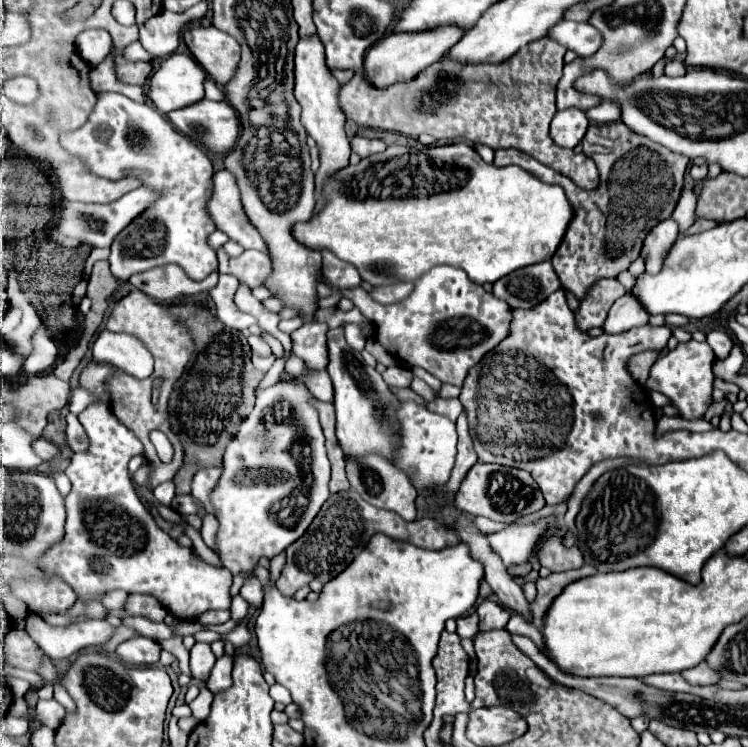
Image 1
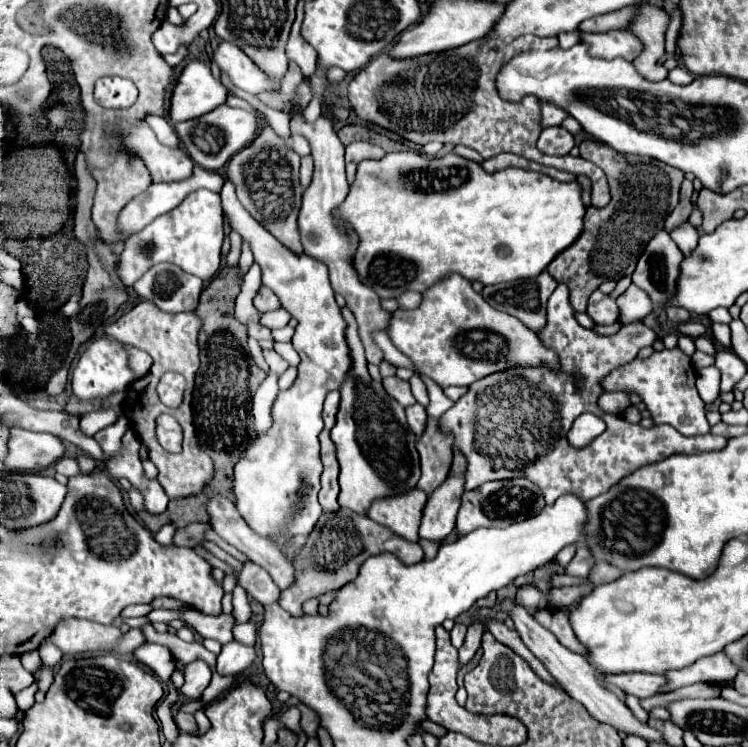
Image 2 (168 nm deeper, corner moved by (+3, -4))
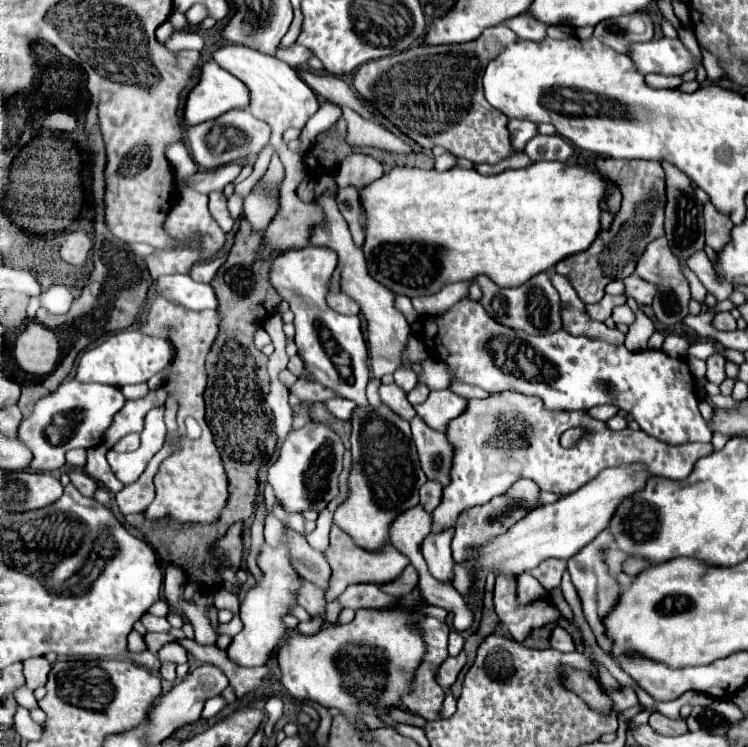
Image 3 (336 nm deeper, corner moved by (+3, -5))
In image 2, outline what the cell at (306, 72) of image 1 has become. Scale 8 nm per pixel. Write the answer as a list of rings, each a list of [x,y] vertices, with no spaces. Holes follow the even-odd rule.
[[[295,107],[295,117],[291,117],[291,135],[303,135],[311,143],[311,157],[315,161],[315,171],[311,185],[303,193],[303,205],[299,213],[299,229],[301,229],[301,243],[307,255],[315,257],[317,261],[323,261],[329,269],[329,281],[335,293],[345,297],[346,306],[354,314],[359,323],[359,337],[365,347],[365,355],[369,363],[379,365],[383,361],[383,353],[377,349],[377,345],[371,341],[371,331],[375,329],[387,329],[391,313],[383,311],[380,304],[380,297],[367,285],[363,285],[351,267],[351,257],[355,251],[355,235],[353,233],[343,233],[337,229],[333,221],[333,209],[343,203],[349,191],[349,183],[345,179],[345,147],[339,141],[335,133],[335,119],[329,113],[323,113],[317,121],[303,121],[303,113],[299,113],[299,107]]]

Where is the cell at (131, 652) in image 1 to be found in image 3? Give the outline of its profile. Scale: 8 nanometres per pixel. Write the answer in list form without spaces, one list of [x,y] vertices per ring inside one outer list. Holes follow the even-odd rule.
[[[165,644],[159,650],[159,660],[161,662],[175,662],[175,664],[185,664],[187,662],[187,650],[181,644]]]

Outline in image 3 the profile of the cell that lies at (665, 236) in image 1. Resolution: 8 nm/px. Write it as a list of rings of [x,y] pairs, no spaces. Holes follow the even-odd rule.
[[[657,238],[657,240],[647,244],[647,248],[641,254],[641,258],[637,262],[637,268],[635,268],[637,276],[641,276],[643,280],[659,286],[659,294],[653,300],[653,312],[655,312],[657,320],[661,324],[665,324],[665,326],[681,324],[685,320],[685,316],[689,314],[689,300],[691,300],[689,282],[681,274],[681,266],[683,264],[679,264],[679,260],[671,254],[671,248],[669,248],[667,240],[665,238]]]

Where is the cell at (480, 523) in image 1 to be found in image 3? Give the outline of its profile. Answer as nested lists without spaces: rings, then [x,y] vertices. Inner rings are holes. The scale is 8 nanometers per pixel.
[[[405,568],[405,572],[403,572],[399,578],[395,578],[395,580],[389,582],[389,584],[383,584],[383,586],[379,586],[379,588],[381,588],[385,594],[389,594],[389,596],[401,598],[401,596],[407,596],[409,592],[413,592],[415,584],[417,584],[417,572],[415,572],[413,568]]]

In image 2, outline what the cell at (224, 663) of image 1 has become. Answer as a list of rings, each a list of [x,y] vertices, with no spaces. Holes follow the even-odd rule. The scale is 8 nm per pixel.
[[[231,641],[227,645],[223,645],[223,651],[217,657],[217,665],[215,671],[219,675],[237,675],[243,669],[247,669],[255,659],[255,649],[253,647],[245,647],[237,641]]]

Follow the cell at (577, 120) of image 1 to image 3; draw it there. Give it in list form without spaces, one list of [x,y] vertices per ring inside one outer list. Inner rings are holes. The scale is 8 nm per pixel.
[[[537,134],[533,140],[527,142],[523,152],[533,162],[539,162],[539,160],[559,160],[559,162],[565,162],[573,154],[573,148],[569,146],[567,140],[563,140],[557,134],[555,136],[541,136],[541,134]]]

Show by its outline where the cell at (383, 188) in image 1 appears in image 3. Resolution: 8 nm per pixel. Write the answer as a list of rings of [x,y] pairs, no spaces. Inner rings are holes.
[[[533,162],[527,168],[505,170],[495,176],[483,176],[483,174],[479,174],[475,170],[467,170],[467,168],[451,168],[445,172],[419,170],[419,168],[393,168],[389,174],[385,174],[379,180],[375,180],[373,184],[365,186],[361,192],[363,206],[365,206],[365,224],[367,224],[363,252],[367,258],[371,276],[375,280],[379,280],[381,284],[385,284],[389,290],[395,290],[397,294],[403,294],[409,298],[423,296],[423,294],[435,294],[451,282],[471,280],[481,274],[489,276],[497,286],[515,288],[515,286],[521,286],[523,282],[527,282],[529,278],[533,278],[535,274],[541,274],[541,272],[553,268],[557,262],[565,260],[567,256],[579,254],[591,246],[591,242],[597,238],[597,234],[601,230],[601,200],[607,198],[607,192],[609,192],[609,180],[605,176],[601,176],[597,170],[589,170],[581,164],[571,164],[571,162]]]

